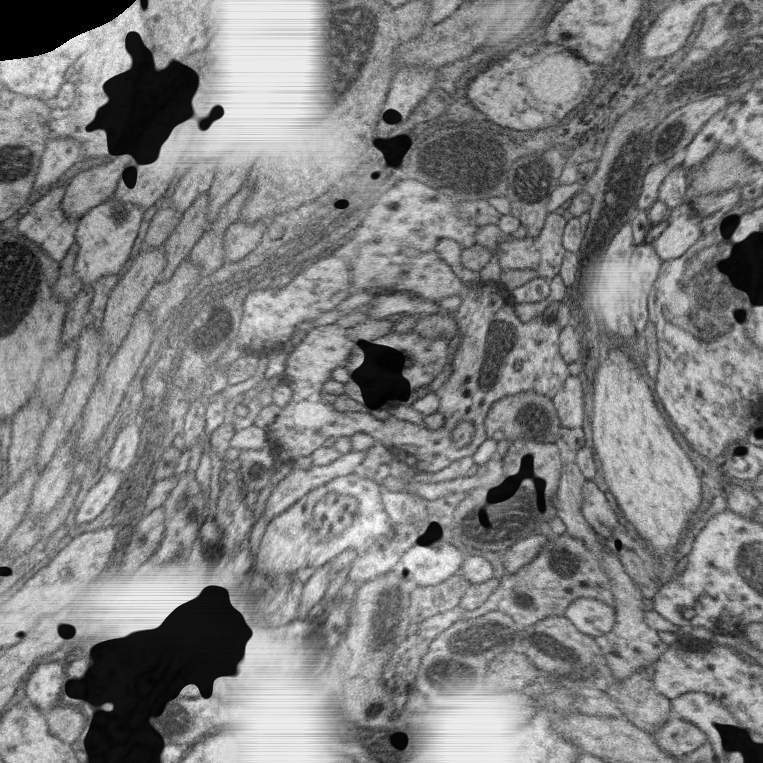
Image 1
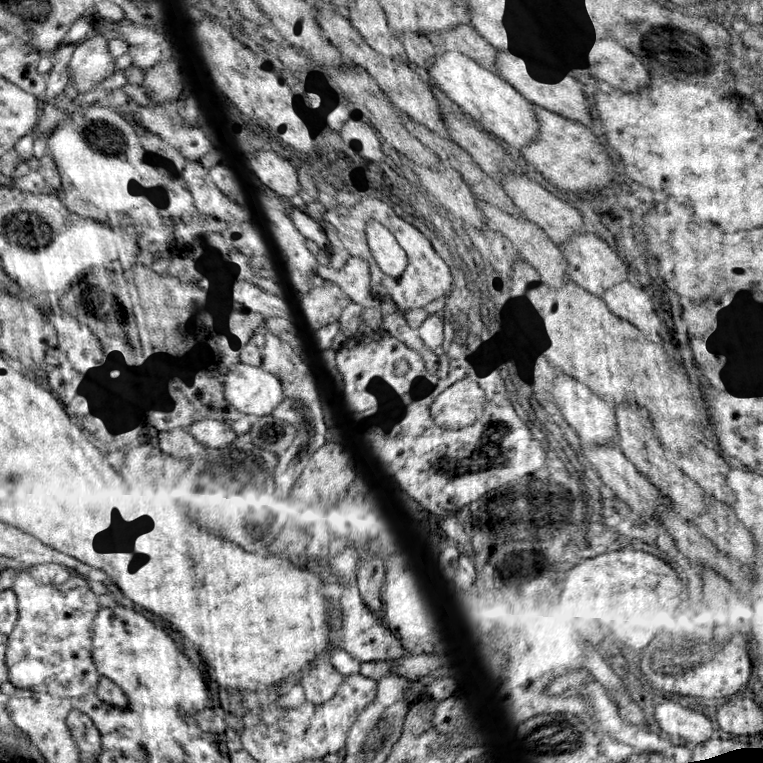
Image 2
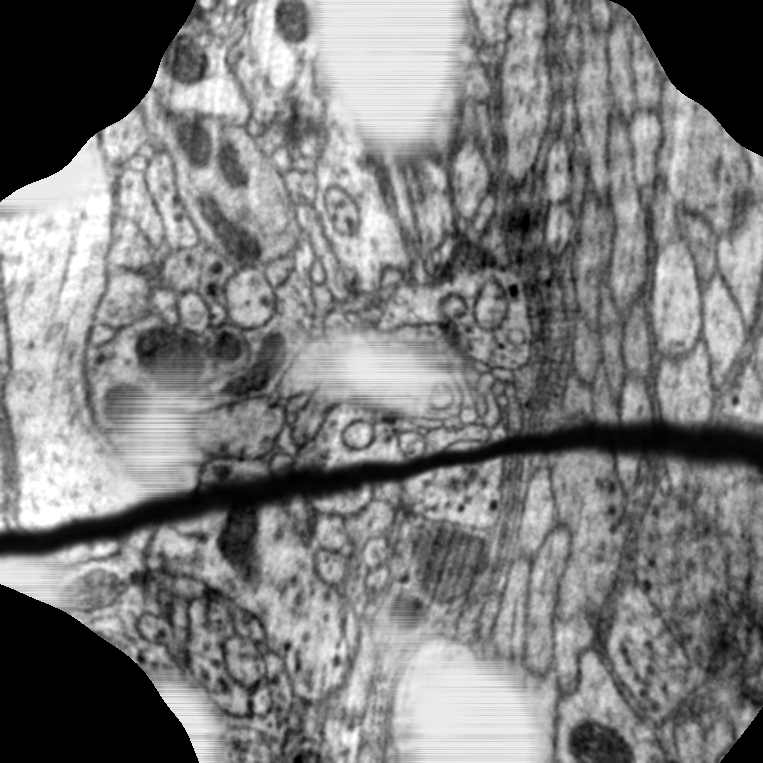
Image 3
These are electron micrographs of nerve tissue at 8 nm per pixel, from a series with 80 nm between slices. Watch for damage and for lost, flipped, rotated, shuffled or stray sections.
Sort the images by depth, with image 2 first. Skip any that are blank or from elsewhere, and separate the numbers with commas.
2, 3, 1

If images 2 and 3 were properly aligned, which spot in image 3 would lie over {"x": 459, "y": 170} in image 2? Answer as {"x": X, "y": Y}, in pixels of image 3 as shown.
{"x": 605, "y": 319}

